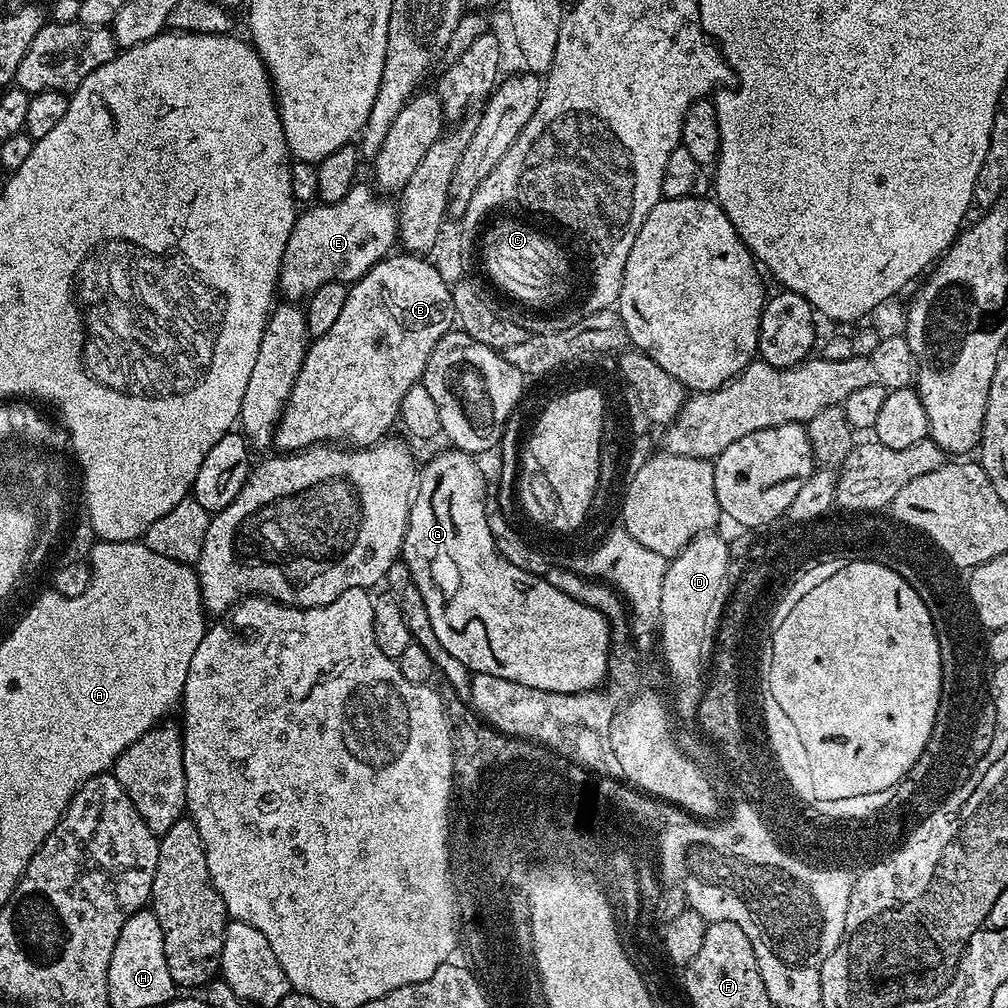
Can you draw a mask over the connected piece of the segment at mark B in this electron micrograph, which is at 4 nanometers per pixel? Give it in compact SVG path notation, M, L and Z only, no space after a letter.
M389 254L375 264L365 276L356 281L348 289L346 306L342 306L340 317L338 317L333 328L326 330L326 334L315 337L309 343L308 353L304 356L302 370L298 372L298 378L294 382L294 390L290 390L290 398L284 401L284 413L280 415L280 421L276 423L276 435L274 444L281 453L298 452L305 448L313 446L324 446L329 442L335 442L340 446L355 446L357 448L368 448L371 444L378 443L379 440L385 439L392 427L397 427L400 419L400 407L402 398L406 398L406 390L410 386L421 383L424 379L424 371L430 362L430 354L434 354L434 346L445 334L453 327L454 313L452 310L452 290L438 270L432 264L431 260L420 254Z

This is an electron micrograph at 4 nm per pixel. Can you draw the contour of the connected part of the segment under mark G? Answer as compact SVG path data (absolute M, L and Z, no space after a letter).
M447 450L440 452L428 465L421 467L414 489L408 525L404 535L404 547L402 549L402 564L408 567L410 582L418 586L418 594L422 594L422 602L426 602L426 614L430 614L430 626L434 626L434 638L442 642L442 646L449 654L454 654L463 666L466 666L472 674L482 673L493 675L494 678L509 679L510 682L521 683L522 686L533 687L534 690L548 692L586 692L599 689L605 683L609 675L610 649L612 648L612 626L607 616L598 611L594 606L578 602L578 598L570 598L562 590L550 586L550 582L544 576L535 576L526 570L518 570L514 562L506 562L502 554L495 546L495 536L487 525L486 518L486 482L482 473L478 470L478 462L475 455L459 450Z

